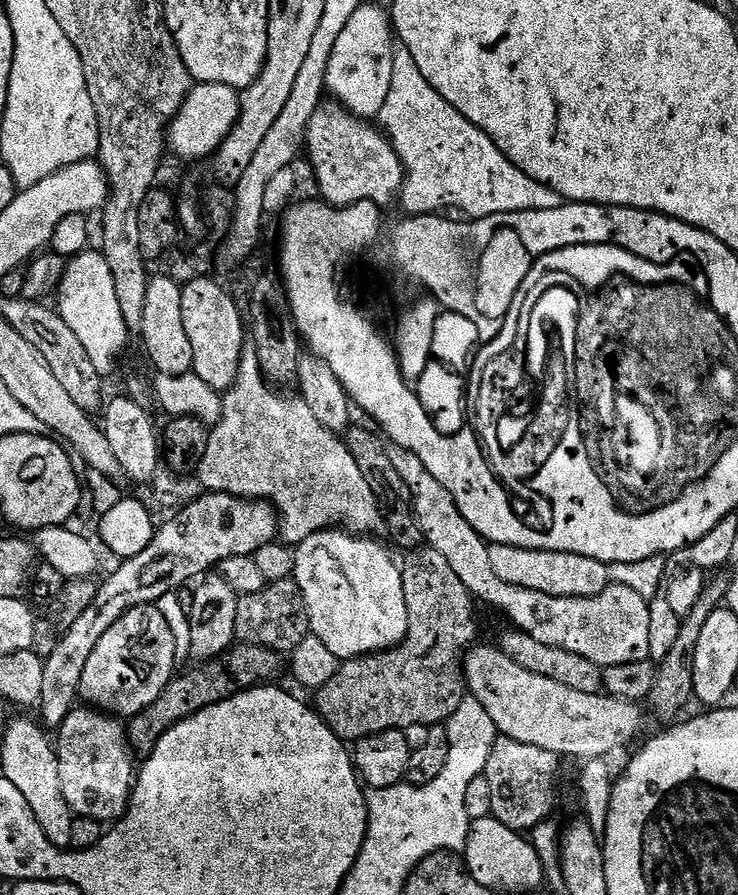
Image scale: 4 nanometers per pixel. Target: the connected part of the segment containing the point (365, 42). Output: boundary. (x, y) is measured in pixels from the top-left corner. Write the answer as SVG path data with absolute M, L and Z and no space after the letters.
M366 2L358 10L354 10L350 22L342 29L338 42L334 42L334 50L330 54L330 66L324 79L327 91L337 96L339 103L347 108L353 116L361 118L379 117L382 106L386 102L386 94L390 94L390 82L394 72L394 29L392 18L387 11L384 12L378 5Z

